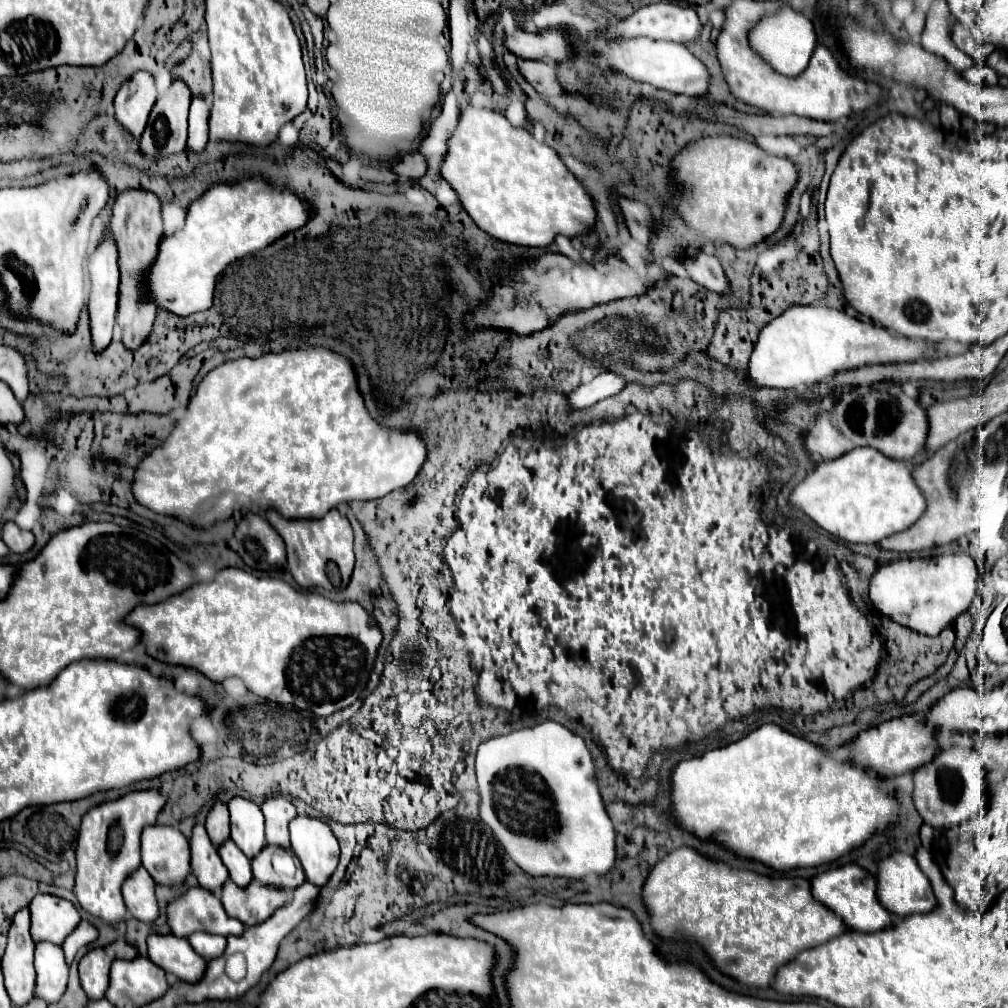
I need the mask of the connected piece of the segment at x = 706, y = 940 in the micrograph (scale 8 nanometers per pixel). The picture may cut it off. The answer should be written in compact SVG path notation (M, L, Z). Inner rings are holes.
M692 848L670 852L650 870L644 882L642 900L650 916L652 932L658 938L668 942L678 942L680 938L696 942L708 954L718 972L752 988L768 988L778 966L794 960L798 952L820 946L848 930L834 912L812 898L808 880L768 878L750 870L734 870L728 864L704 858Z

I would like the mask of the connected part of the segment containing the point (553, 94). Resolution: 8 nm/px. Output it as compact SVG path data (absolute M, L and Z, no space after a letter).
M518 60L518 72L534 86L534 90L548 100L564 98L564 88L556 80L556 68L536 60Z

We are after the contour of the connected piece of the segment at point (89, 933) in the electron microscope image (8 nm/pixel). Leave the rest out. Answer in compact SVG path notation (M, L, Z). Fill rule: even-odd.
M82 920L76 930L64 940L62 948L64 948L64 954L66 954L66 962L72 964L76 952L82 948L82 946L88 946L90 942L94 942L98 938L98 930L88 922L88 920Z

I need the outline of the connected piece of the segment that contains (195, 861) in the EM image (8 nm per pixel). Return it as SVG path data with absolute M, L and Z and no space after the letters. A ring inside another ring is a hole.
M196 824L190 836L190 866L192 874L198 878L198 884L210 892L222 888L228 880L228 870L222 864L216 848L212 846L204 824Z

